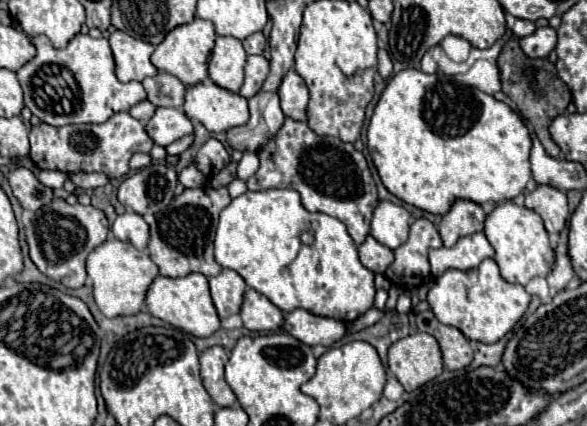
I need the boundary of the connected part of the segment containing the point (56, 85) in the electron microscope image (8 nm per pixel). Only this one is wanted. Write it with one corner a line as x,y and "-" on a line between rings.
77,34
65,48
57,50
51,46
47,36
33,36
33,46
37,48
37,54
33,60
29,60
23,68
17,70
17,78
23,88
23,100
25,106
37,116
41,122
51,126
67,126
67,124
81,124
81,122
107,122
113,114
125,112
133,108
137,102
145,100
145,88
141,82
119,82
115,76
115,62
109,48
109,42
105,38
91,38
89,34

